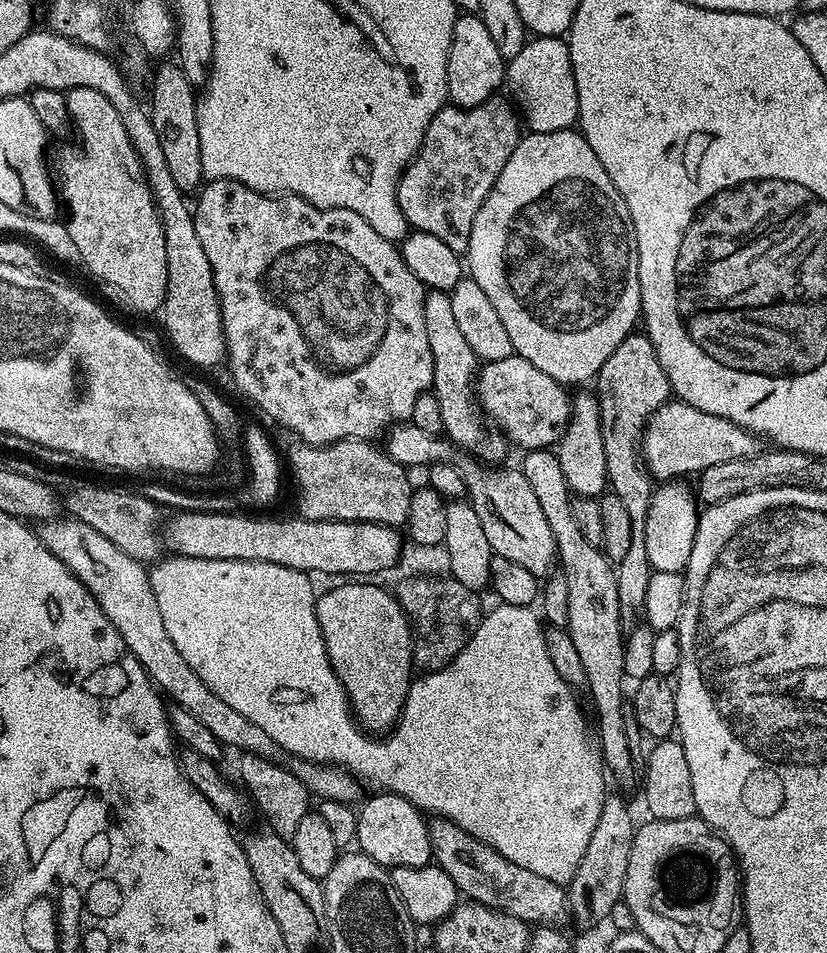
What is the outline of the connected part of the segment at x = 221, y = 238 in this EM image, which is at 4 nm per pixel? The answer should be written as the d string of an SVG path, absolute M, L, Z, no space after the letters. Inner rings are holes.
M208 180L199 189L196 198L196 204L194 200L194 230L198 234L198 242L202 242L202 250L206 250L206 258L210 258L210 268L214 274L214 286L220 299L220 313L224 323L226 365L228 364L229 370L232 371L232 380L236 383L237 390L242 395L249 396L270 419L277 420L284 428L289 428L296 435L293 437L299 438L305 444L333 444L339 440L367 440L372 442L377 439L375 436L383 437L392 425L411 421L414 414L414 404L418 402L420 396L425 395L431 389L432 379L434 378L434 358L430 354L430 342L426 338L426 318L422 316L426 289L424 283L410 270L410 266L404 264L399 247L393 241L382 238L382 234L378 234L378 230L374 230L374 226L370 226L370 222L366 222L366 218L362 218L362 214L345 208L316 208L309 200L303 200L301 196L295 194L265 194L247 188L245 184L237 180Z

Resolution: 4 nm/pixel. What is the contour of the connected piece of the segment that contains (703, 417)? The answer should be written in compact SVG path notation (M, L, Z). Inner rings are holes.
M679 398L669 399L668 403L662 405L653 416L648 418L648 425L644 428L644 438L640 441L640 451L644 453L644 464L648 467L648 471L652 473L653 477L660 482L672 482L677 478L688 478L684 476L690 475L691 472L693 472L693 474L702 473L710 466L719 466L721 462L735 462L738 458L754 458L756 454L761 451L761 448L762 444L756 433L748 432L742 426L730 422L730 418L718 418L718 414L706 414L706 410L698 410L698 406L690 406Z

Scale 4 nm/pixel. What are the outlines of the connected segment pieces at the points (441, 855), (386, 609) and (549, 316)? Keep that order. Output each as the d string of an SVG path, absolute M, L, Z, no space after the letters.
M433 819L428 833L435 863L454 878L457 888L469 901L510 914L529 926L560 926L564 919L569 919L568 893L561 885L550 882L550 878L541 878L523 866L514 866L514 862L502 858L498 850L449 820Z
M348 582L352 584L340 584L337 588L332 588L329 592L321 591L316 602L316 613L318 614L318 626L322 630L322 638L326 642L326 654L330 658L330 664L334 666L334 674L342 682L342 686L348 695L350 711L356 717L361 728L372 734L384 734L396 727L400 713L404 711L404 699L408 696L408 688L414 679L414 665L412 660L413 625L403 606L399 604L395 595L391 591L379 588L376 584L356 584L360 582Z
M558 130L557 132L529 131L527 134L521 135L514 154L510 154L506 166L502 166L502 174L498 174L498 182L494 182L486 202L482 202L482 210L478 210L478 218L474 218L474 230L470 230L470 242L466 253L466 272L474 282L478 282L478 286L482 286L482 290L486 293L486 298L490 298L490 302L494 305L494 310L498 310L498 318L502 318L502 326L506 326L506 334L510 334L513 353L526 358L526 362L530 362L530 366L538 366L538 370L542 370L542 374L550 374L550 378L554 378L565 386L573 386L572 384L582 384L578 386L587 385L584 383L587 380L589 383L596 377L598 370L602 370L602 362L606 362L606 358L610 358L610 354L614 354L614 350L618 350L618 346L622 346L622 342L627 336L633 335L635 328L632 327L635 324L637 327L638 321L642 316L640 311L640 279L638 278L638 242L636 241L634 222L630 218L630 210L626 206L622 194L618 194L614 182L610 182L610 174L606 174L606 169L602 167L602 162L598 162L598 154L594 154L594 150L590 150L590 142L586 142L586 138L579 130Z

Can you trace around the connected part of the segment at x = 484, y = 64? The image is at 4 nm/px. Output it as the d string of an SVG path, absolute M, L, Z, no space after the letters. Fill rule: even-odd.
M464 14L454 22L452 45L446 62L446 86L448 100L457 108L473 108L501 91L502 61L498 45L475 15Z

